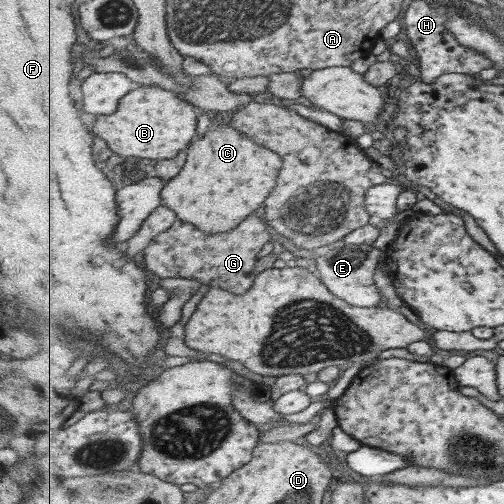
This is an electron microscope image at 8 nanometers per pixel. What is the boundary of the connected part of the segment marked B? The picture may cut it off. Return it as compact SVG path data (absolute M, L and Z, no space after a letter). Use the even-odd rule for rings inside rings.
M155 85L137 86L119 104L115 114L96 115L92 133L121 156L171 160L197 137L199 109L193 103L179 100L175 92Z

